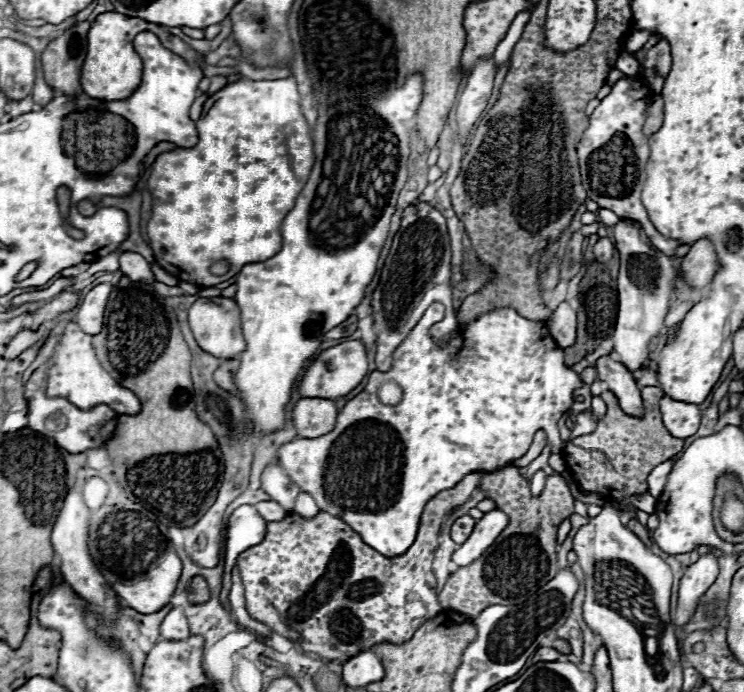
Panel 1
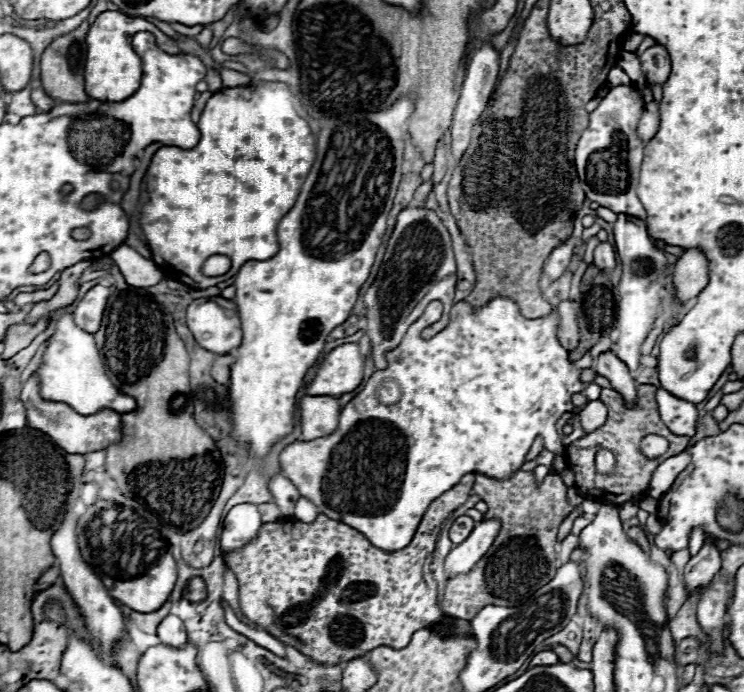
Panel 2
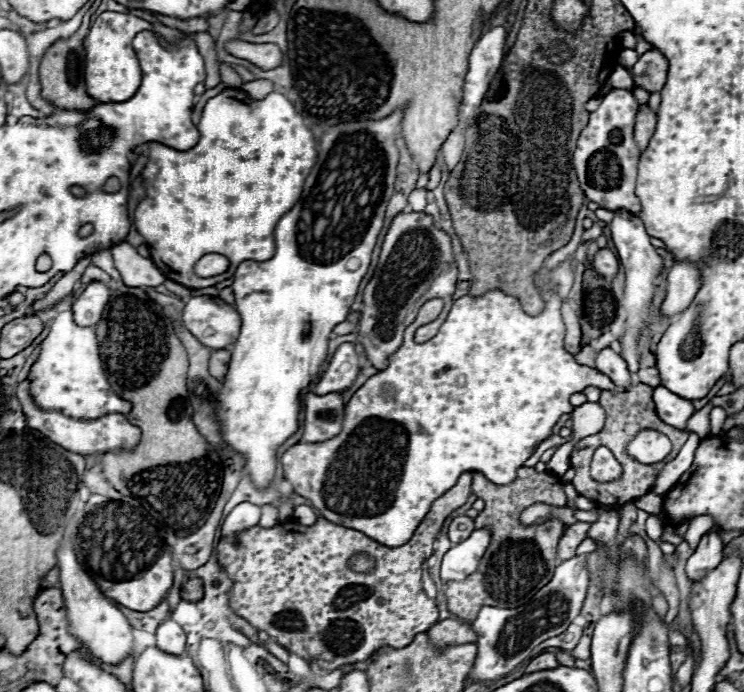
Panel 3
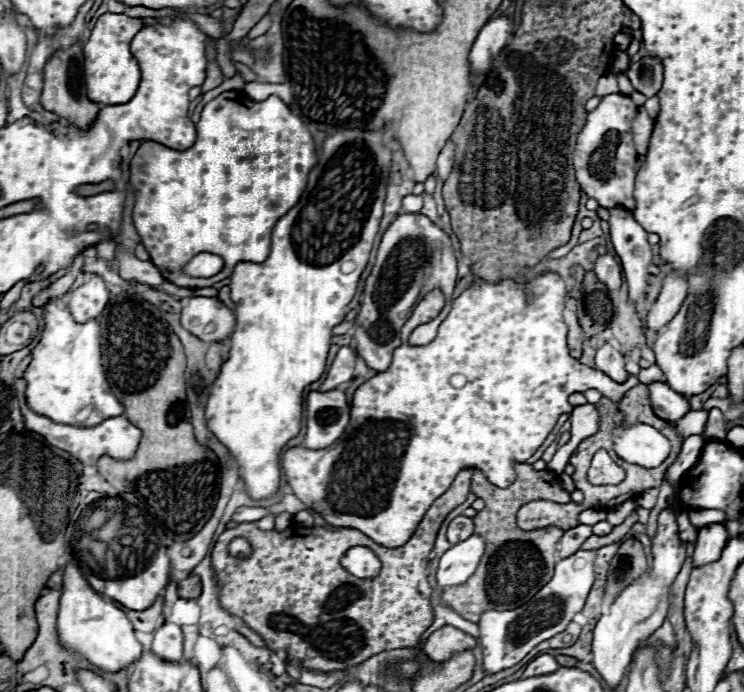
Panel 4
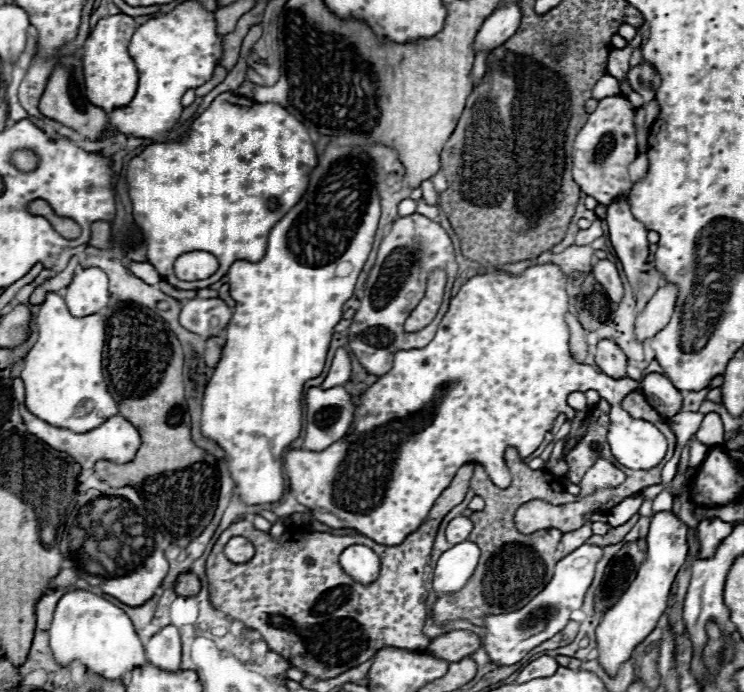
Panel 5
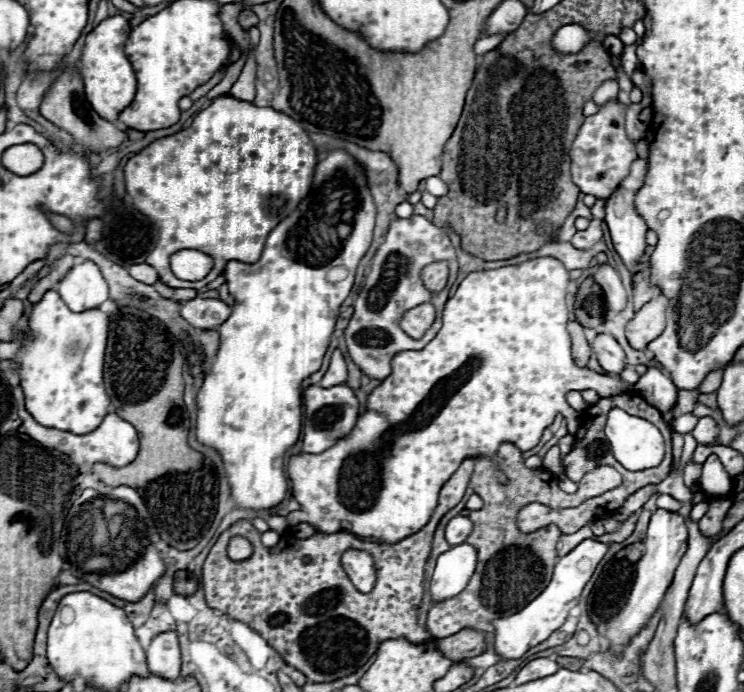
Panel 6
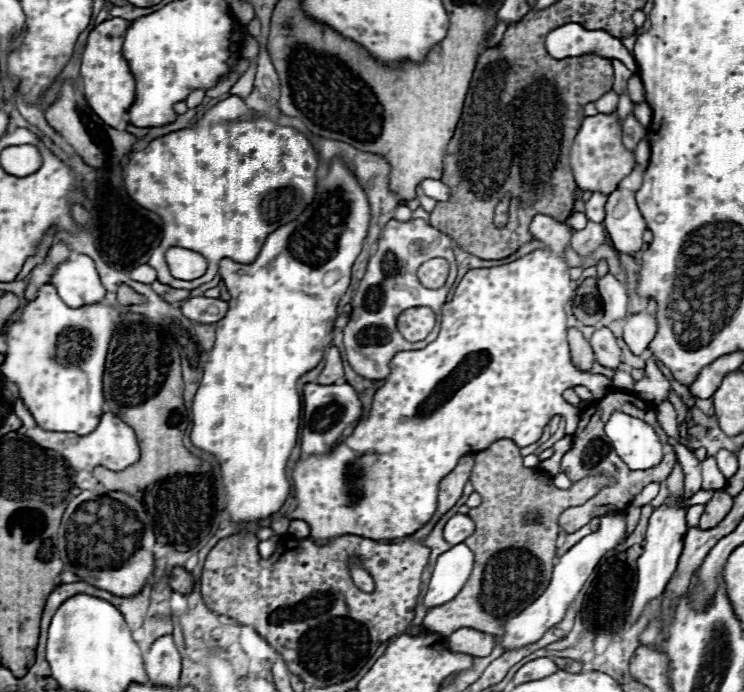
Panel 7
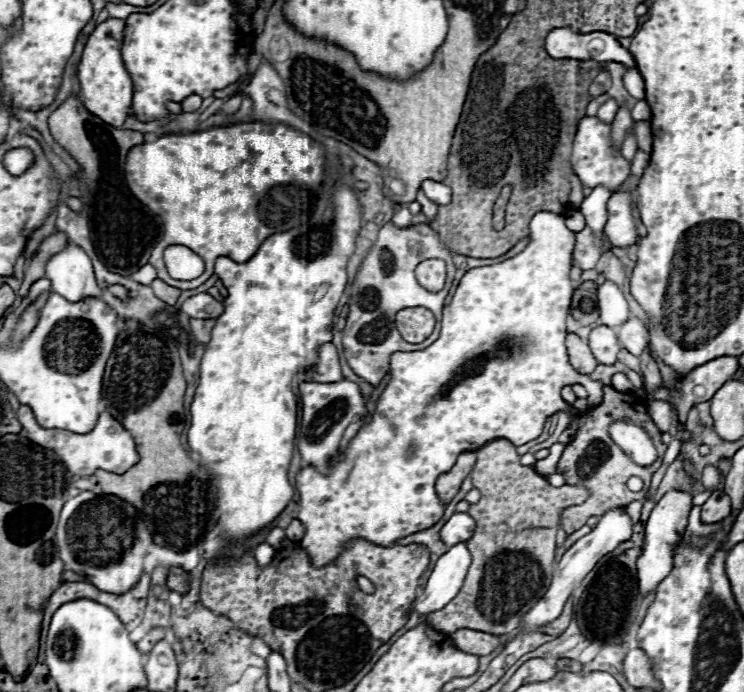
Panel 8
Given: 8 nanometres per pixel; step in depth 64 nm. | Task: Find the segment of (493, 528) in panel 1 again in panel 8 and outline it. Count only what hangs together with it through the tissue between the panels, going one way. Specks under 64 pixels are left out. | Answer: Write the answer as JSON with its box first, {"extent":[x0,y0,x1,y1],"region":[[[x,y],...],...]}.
{"extent":[412,544,472,616],"region":[[[456,544],[446,554],[442,554],[428,578],[424,594],[412,602],[412,612],[428,616],[444,608],[444,604],[448,604],[460,592],[470,562],[472,556],[466,550],[466,544]]]}

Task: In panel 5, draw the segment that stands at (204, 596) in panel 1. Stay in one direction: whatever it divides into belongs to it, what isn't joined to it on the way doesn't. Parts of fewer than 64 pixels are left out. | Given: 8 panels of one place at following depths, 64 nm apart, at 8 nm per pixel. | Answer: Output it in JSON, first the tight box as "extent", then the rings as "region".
{"extent":[174,572,200,596],"region":[[[192,572],[180,574],[178,580],[176,580],[174,590],[176,590],[178,596],[196,596],[196,594],[200,592],[200,580],[198,580],[198,576],[192,574]]]}

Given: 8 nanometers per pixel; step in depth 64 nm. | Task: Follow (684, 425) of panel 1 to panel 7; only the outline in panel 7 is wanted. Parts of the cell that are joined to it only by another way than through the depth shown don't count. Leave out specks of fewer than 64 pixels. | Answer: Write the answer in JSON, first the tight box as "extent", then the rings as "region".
{"extent":[634,358,670,404],"region":[[[652,358],[646,360],[644,372],[646,372],[646,376],[644,376],[640,382],[636,382],[634,392],[636,392],[642,400],[646,400],[646,402],[650,402],[650,404],[660,404],[660,402],[664,402],[664,400],[666,400],[666,394],[670,392],[670,382],[662,376],[660,368],[656,366],[656,362],[654,362]]]}

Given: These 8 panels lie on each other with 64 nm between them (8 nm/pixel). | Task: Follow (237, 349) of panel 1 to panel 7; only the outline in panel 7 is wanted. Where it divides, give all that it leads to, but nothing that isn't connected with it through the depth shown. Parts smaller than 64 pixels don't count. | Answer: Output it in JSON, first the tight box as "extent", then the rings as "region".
{"extent":[182,296,228,324],"region":[[[196,296],[196,298],[190,298],[182,304],[182,314],[194,322],[212,324],[212,322],[218,322],[226,316],[226,306],[228,304],[224,300]]]}

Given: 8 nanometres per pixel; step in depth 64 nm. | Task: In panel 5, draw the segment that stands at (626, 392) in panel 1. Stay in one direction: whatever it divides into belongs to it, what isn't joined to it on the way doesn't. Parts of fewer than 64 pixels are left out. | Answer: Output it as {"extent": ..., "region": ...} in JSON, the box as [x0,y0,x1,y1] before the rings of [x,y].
{"extent":[596,340,626,378],"region":[[[600,340],[596,346],[596,364],[600,366],[600,370],[612,378],[624,378],[626,376],[626,354],[622,352],[622,348],[618,344],[614,344],[612,340]]]}

